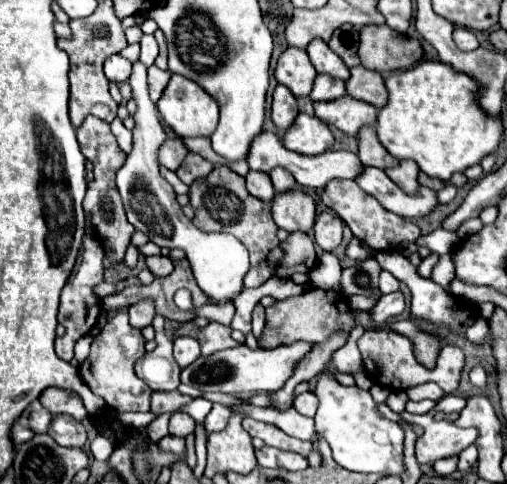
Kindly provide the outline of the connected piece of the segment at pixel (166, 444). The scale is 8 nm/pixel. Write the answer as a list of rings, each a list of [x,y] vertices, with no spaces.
[[[166,436],[166,438],[162,438],[162,440],[158,442],[158,446],[160,446],[162,450],[174,452],[176,456],[184,456],[184,450],[186,450],[186,446],[184,446],[184,438],[174,438],[174,436]]]

